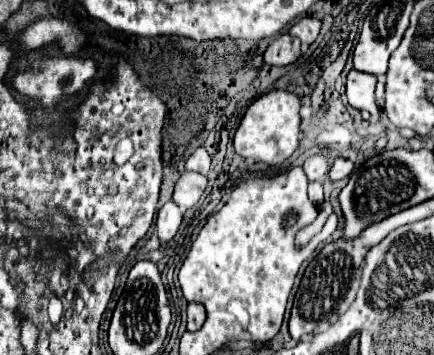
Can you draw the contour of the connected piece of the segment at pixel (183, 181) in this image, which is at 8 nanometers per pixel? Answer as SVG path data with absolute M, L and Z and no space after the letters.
M184 171L184 175L180 175L180 179L176 181L176 189L174 189L174 197L172 201L182 209L190 209L198 203L198 199L202 197L204 189L206 189L208 179L200 173L194 171Z

